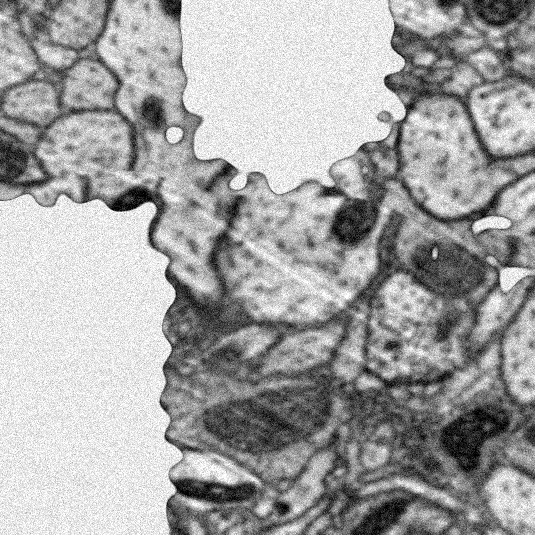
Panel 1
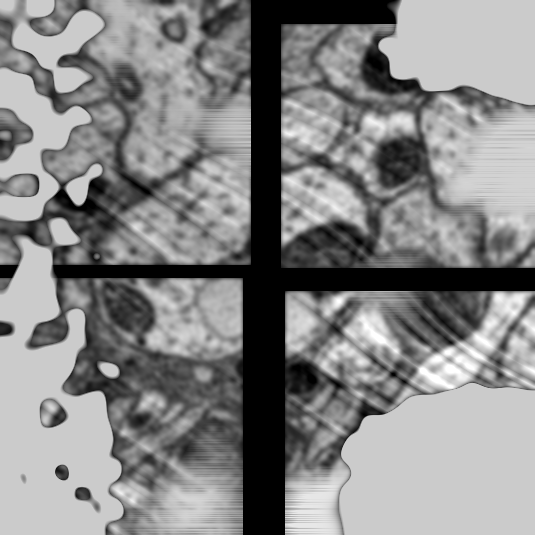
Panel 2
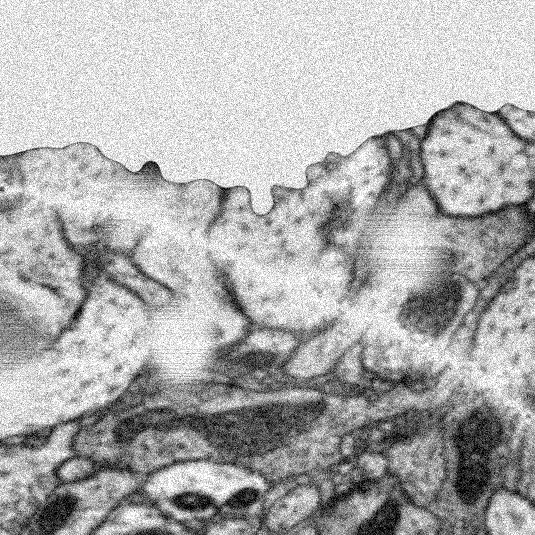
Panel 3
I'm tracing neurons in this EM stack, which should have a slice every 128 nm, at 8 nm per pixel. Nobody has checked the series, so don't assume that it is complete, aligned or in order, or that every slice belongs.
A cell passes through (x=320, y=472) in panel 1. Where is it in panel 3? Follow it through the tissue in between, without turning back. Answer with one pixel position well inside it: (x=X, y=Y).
(x=303, y=502)

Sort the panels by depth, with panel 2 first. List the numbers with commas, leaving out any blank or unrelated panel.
2, 1, 3

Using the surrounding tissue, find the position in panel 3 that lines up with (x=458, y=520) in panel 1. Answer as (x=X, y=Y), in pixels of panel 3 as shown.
(x=445, y=525)

